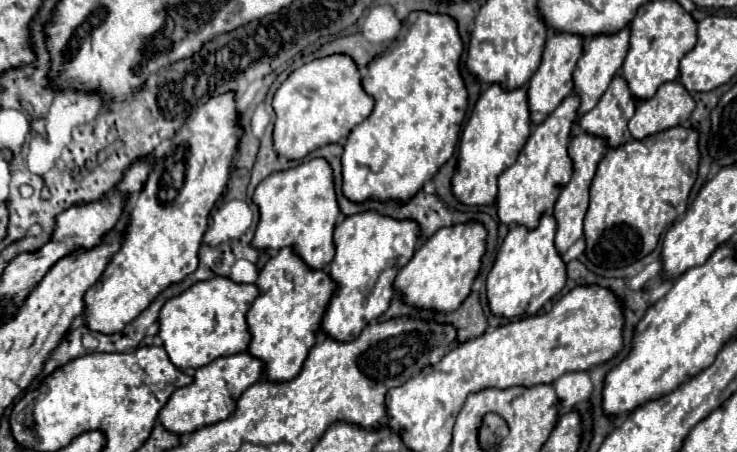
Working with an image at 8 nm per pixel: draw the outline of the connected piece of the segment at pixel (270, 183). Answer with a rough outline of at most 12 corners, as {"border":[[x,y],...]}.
{"border":[[312,158],[258,184],[252,246],[316,270],[336,254],[332,166]]}

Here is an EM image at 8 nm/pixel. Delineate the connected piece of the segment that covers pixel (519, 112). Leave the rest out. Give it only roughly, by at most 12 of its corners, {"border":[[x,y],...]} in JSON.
{"border":[[490,84],[464,126],[452,192],[492,204],[532,130],[528,92]]}

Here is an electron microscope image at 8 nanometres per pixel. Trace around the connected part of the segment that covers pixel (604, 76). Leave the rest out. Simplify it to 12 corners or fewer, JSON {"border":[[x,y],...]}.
{"border":[[630,26],[584,40],[578,116],[600,102],[630,50]]}

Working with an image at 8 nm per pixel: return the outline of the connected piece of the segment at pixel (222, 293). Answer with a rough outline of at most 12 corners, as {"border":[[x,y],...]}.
{"border":[[216,276],[160,310],[158,336],[188,372],[246,352],[256,284]]}

